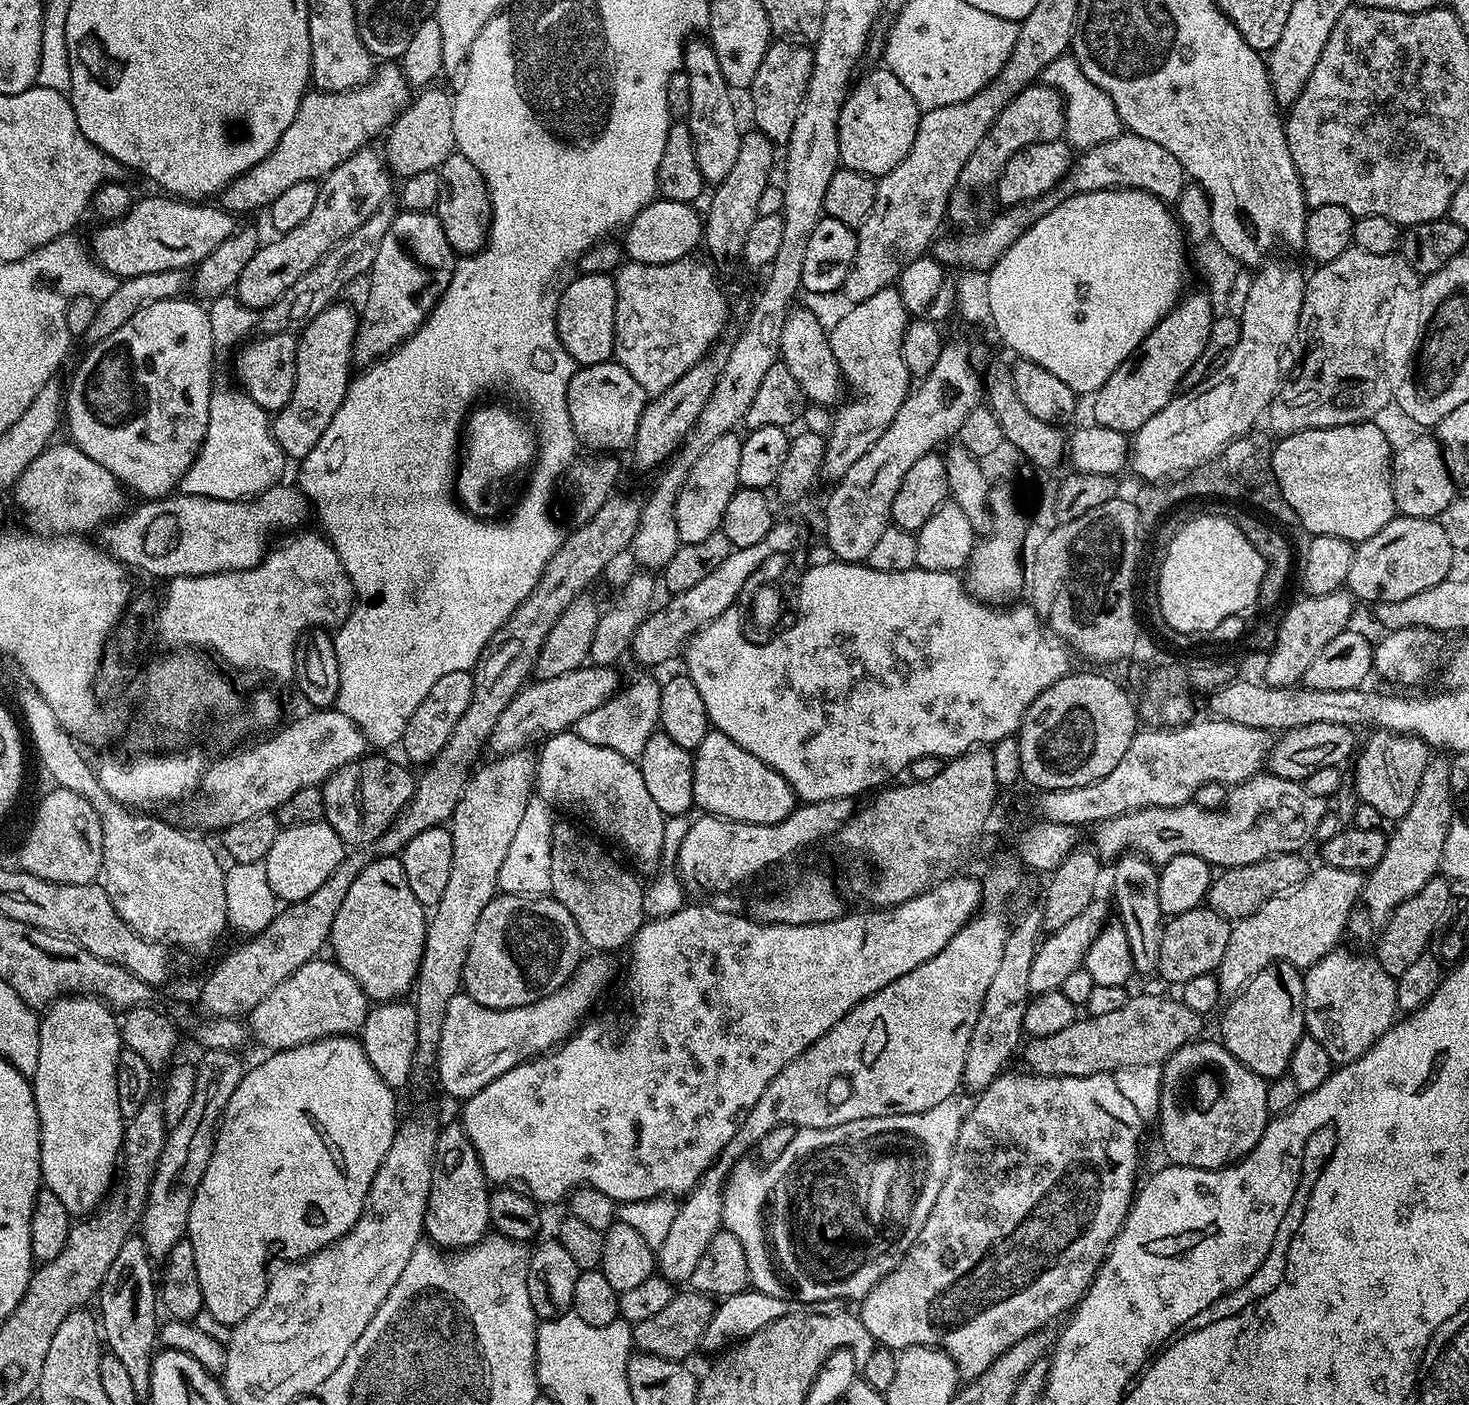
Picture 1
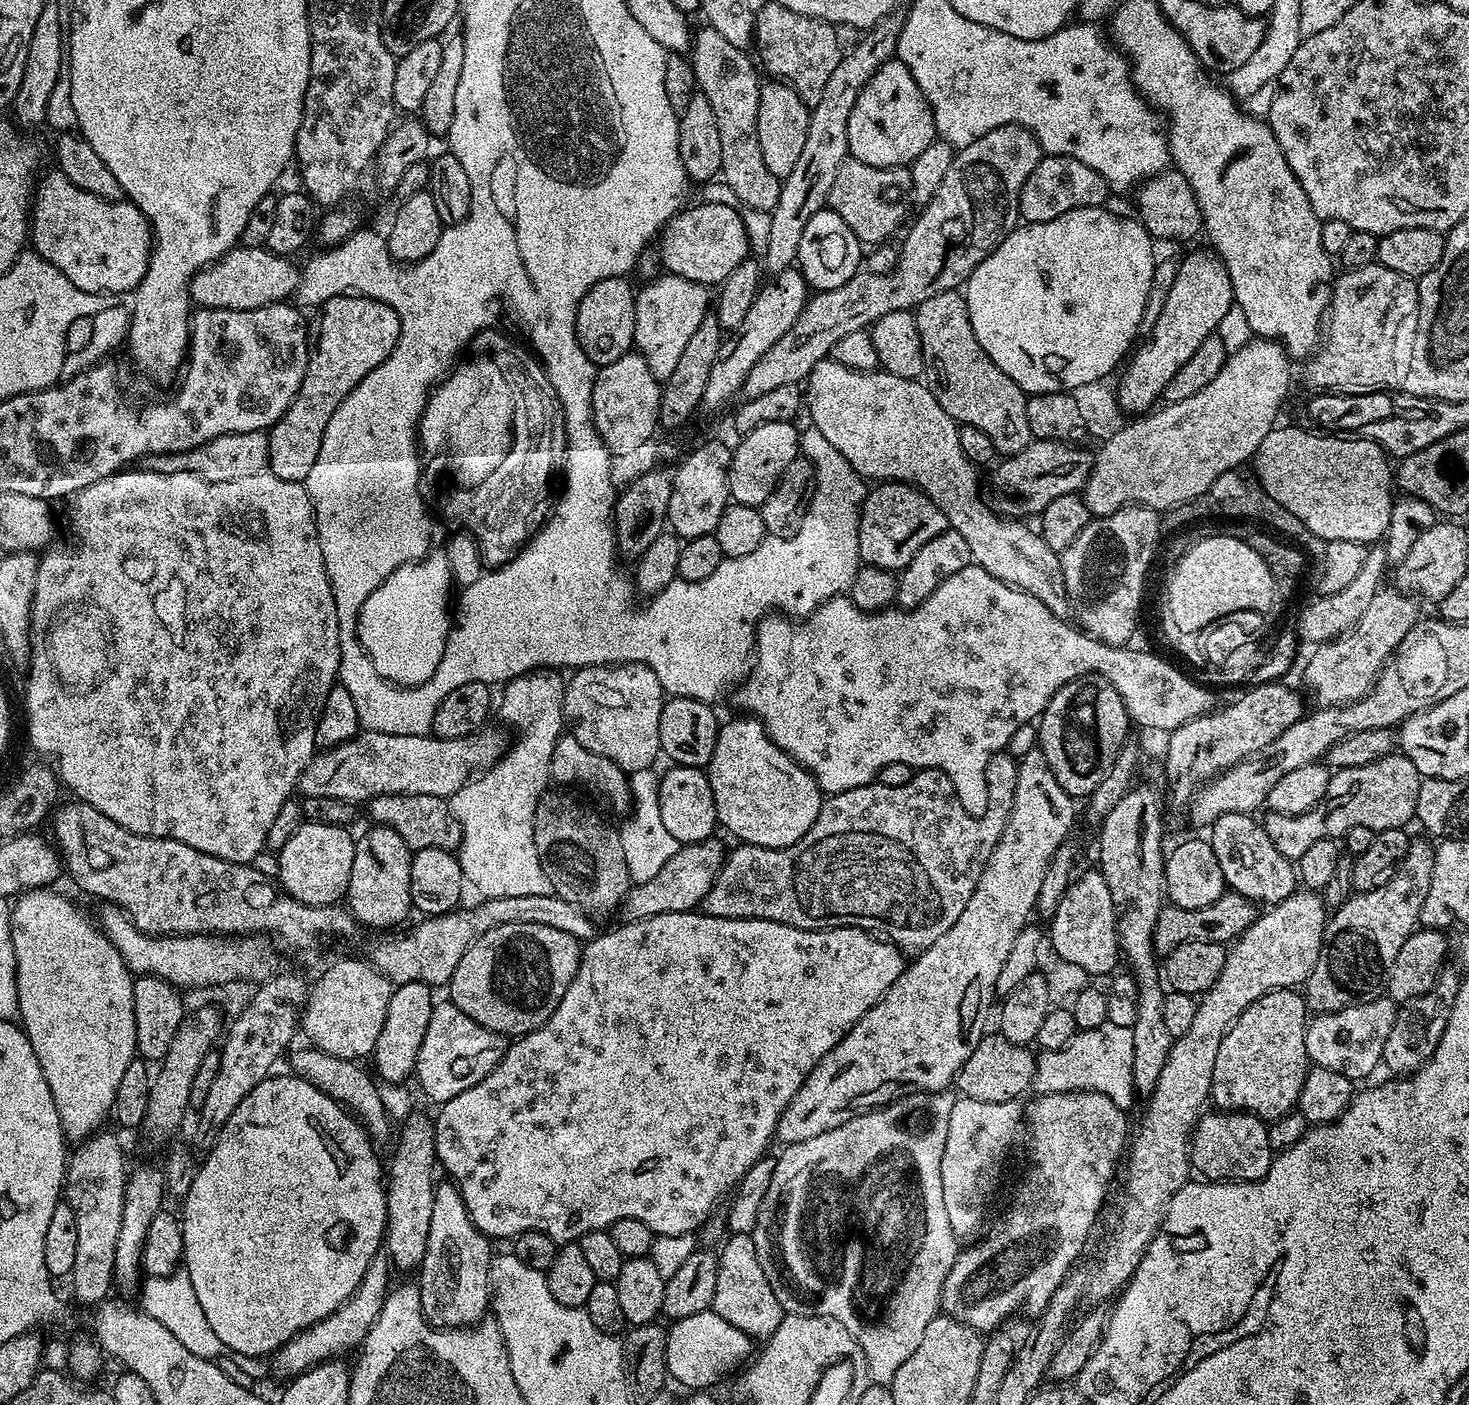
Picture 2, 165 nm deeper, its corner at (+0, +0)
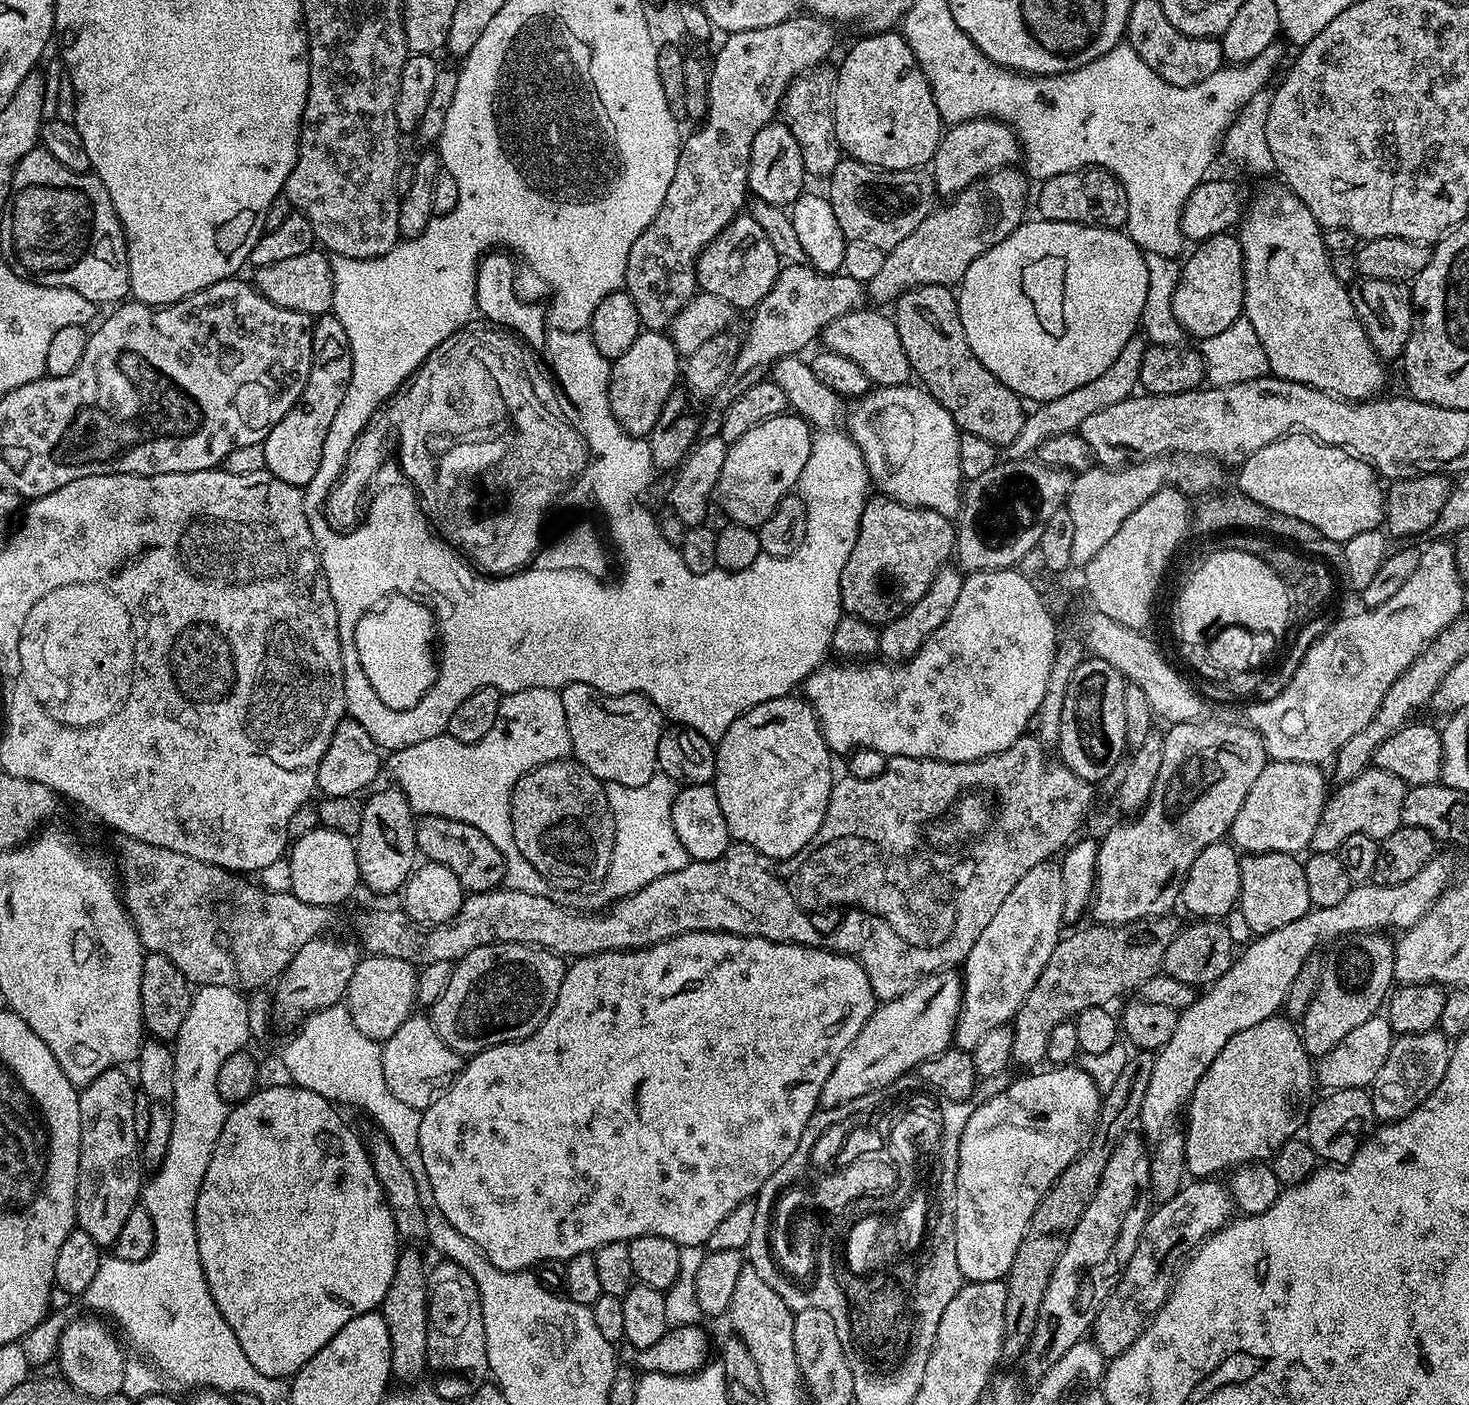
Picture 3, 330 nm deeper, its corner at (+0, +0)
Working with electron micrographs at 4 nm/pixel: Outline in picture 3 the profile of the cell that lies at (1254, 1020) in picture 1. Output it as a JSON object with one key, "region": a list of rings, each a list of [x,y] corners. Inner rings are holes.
{"region":[[[1277,1014],[1266,1018],[1262,1022],[1258,1022],[1258,1026],[1250,1026],[1250,1030],[1242,1030],[1242,1034],[1234,1034],[1234,1038],[1230,1038],[1230,1042],[1226,1042],[1222,1054],[1218,1054],[1218,1058],[1214,1058],[1214,1062],[1210,1062],[1210,1070],[1206,1070],[1206,1074],[1202,1074],[1202,1078],[1194,1090],[1192,1099],[1186,1105],[1188,1129],[1183,1129],[1182,1135],[1184,1137],[1184,1166],[1187,1175],[1192,1178],[1216,1178],[1221,1175],[1219,1172],[1223,1168],[1235,1170],[1246,1164],[1271,1161],[1276,1151],[1287,1140],[1293,1139],[1299,1133],[1296,1132],[1299,1128],[1301,1131],[1307,1125],[1308,1113],[1312,1111],[1314,1103],[1312,1084],[1314,1088],[1314,1060],[1313,1057],[1309,1056],[1308,1051],[1304,1049],[1304,1041],[1301,1033],[1293,1021],[1285,1018],[1283,1015]]]}

